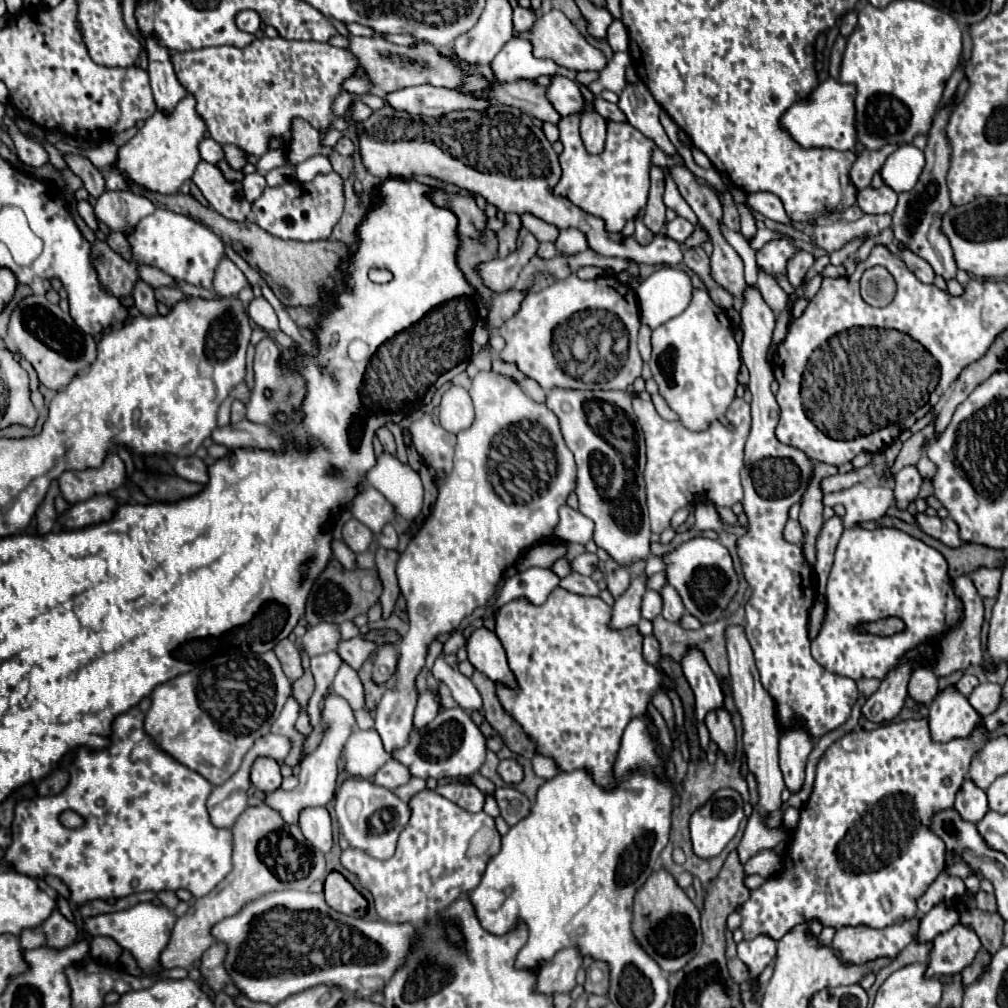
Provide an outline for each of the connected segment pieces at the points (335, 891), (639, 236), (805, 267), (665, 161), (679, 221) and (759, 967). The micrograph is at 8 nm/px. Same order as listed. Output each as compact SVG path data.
M331 871L325 879L325 901L345 915L363 917L367 913L367 899L339 871Z
M638 217L634 218L635 223L635 239L640 245L646 245L653 240L655 236Z
M799 251L797 255L793 255L793 259L789 259L787 277L789 277L793 287L797 287L803 281L805 273L813 267L813 263L815 263L815 257L811 253L807 253L807 251Z
M653 149L653 155L651 155L651 161L655 163L655 165L659 165L659 167L665 167L665 165L683 165L683 159L679 157L679 155L675 155L675 157L669 157L669 155L665 155L661 149Z
M677 217L675 221L667 223L667 231L665 231L667 237L671 237L671 239L675 239L679 243L685 241L691 233L693 233L693 225L687 219L683 219L683 217Z
M757 935L751 941L741 941L737 945L737 955L739 959L751 969L751 977L755 979L773 959L775 959L777 945L769 935Z

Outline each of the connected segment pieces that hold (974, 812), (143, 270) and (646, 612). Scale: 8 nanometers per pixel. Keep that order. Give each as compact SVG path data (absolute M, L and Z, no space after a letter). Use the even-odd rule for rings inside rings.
M965 779L965 783L961 785L961 789L957 791L955 809L961 813L961 817L965 821L979 823L985 817L985 813L989 811L985 791L979 789L971 779Z
M137 265L137 273L139 273L139 277L141 277L145 283L149 283L151 287L163 287L163 285L175 287L175 285L173 285L173 277L169 277L167 273L163 273L163 271L157 269L157 267Z
M647 591L643 597L643 605L641 605L641 613L645 619L655 619L657 615L661 615L661 593L659 591Z

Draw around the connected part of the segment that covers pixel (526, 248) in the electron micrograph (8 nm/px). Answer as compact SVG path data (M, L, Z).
M525 233L521 247L515 251L515 255L509 255L505 259L495 259L489 263L479 265L479 273L489 289L495 293L503 293L507 289L515 287L519 271L529 263L529 259L537 253L537 239L531 233Z

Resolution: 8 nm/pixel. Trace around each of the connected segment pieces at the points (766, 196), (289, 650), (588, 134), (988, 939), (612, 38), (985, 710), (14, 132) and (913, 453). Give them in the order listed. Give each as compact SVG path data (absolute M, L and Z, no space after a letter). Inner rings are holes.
M751 193L751 195L747 195L747 205L773 221L779 221L785 225L791 223L791 219L787 217L787 213L783 209L783 203L773 193Z
M285 639L281 641L275 649L275 655L285 671L285 675L291 679L291 681L297 681L301 675L303 675L303 665L301 665L301 657L299 657L299 649L295 647L293 641Z
M585 111L581 115L581 139L585 143L587 153L599 155L603 151L605 131L607 131L607 123L601 115L597 115L595 111Z
M971 907L967 913L961 913L961 923L969 925L981 939L983 947L995 953L1003 943L1003 919L997 913L985 913L977 907Z
M614 19L607 29L607 40L613 52L627 51L629 33L627 27L618 19Z
M983 681L981 685L977 685L973 689L973 693L969 695L969 703L975 707L977 713L991 715L1003 701L1003 687L995 685L995 683L987 683Z
M5 117L5 125L9 127L9 135L11 135L13 143L15 143L17 157L19 157L25 165L43 167L43 165L49 161L47 151L45 151L39 143L35 143L35 141L31 141L31 139L27 139L27 137L17 129L17 125L15 125L9 117Z
M927 425L927 427L921 429L919 433L913 433L913 435L903 443L903 449L901 449L899 457L897 457L895 465L891 467L891 475L899 473L899 471L901 471L903 467L907 467L907 465L915 465L915 463L919 461L919 457L923 455L923 449L921 449L923 441L925 441L925 439L937 439L937 437L939 437L939 435L935 435L933 425Z

